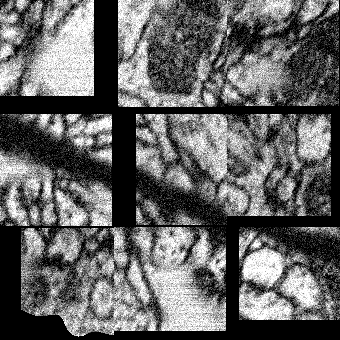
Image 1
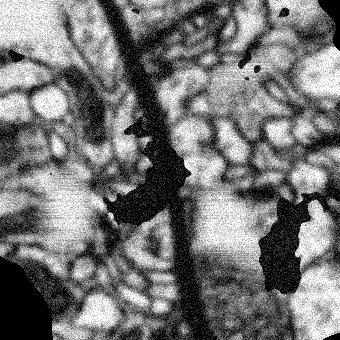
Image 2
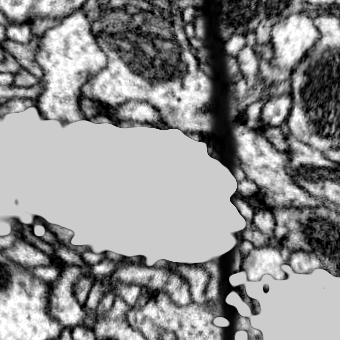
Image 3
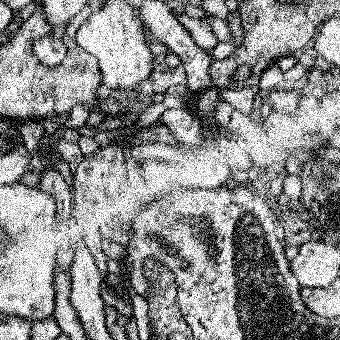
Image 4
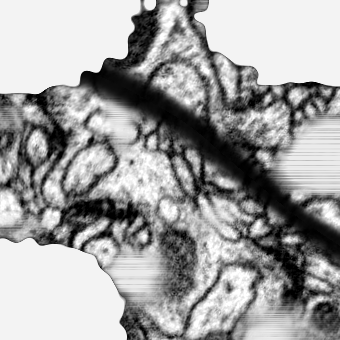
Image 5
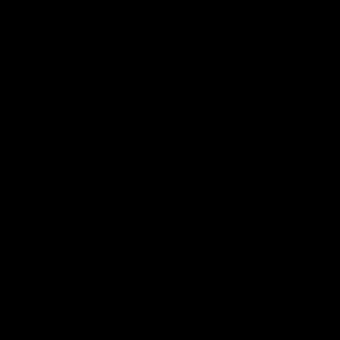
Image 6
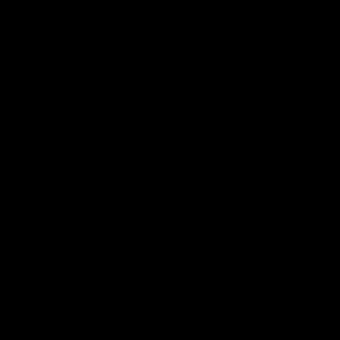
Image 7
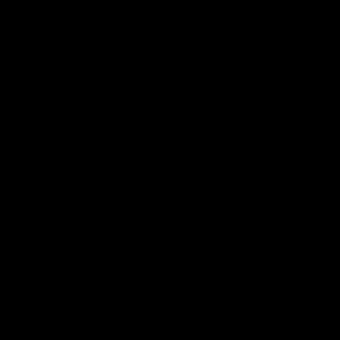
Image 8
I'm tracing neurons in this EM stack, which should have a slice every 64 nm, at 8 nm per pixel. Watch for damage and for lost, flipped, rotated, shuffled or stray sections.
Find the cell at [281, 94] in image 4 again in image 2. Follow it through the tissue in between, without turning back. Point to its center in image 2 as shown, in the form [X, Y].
[83, 266]

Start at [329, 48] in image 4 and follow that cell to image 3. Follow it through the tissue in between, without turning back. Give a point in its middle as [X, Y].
[295, 39]

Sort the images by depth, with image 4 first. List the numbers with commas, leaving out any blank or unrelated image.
4, 5, 1, 3, 2

